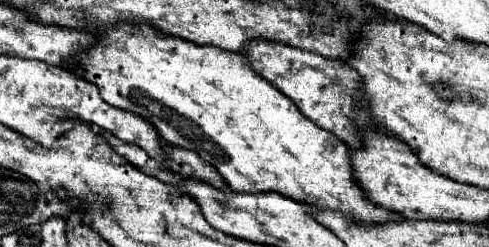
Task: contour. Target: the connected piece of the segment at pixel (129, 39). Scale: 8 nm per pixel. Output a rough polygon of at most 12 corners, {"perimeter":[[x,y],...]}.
{"perimeter":[[148,25],[78,65],[232,191],[400,219],[238,53]]}

